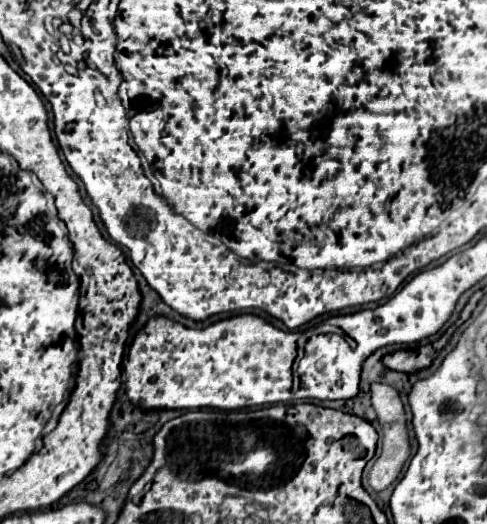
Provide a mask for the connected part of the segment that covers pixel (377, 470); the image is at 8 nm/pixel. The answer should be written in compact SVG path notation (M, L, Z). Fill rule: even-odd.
M372 384L370 392L372 392L372 406L374 406L376 414L378 414L378 422L380 422L380 426L382 426L384 438L382 438L382 454L380 454L380 458L374 462L374 468L370 470L368 482L370 482L370 486L372 486L376 492L382 492L382 490L386 490L386 488L398 478L398 474L402 472L404 462L406 462L408 456L410 456L410 436L408 436L408 428L406 428L406 412L404 412L404 406L402 406L402 400L400 400L398 390L392 388L392 386L388 386L388 384Z

